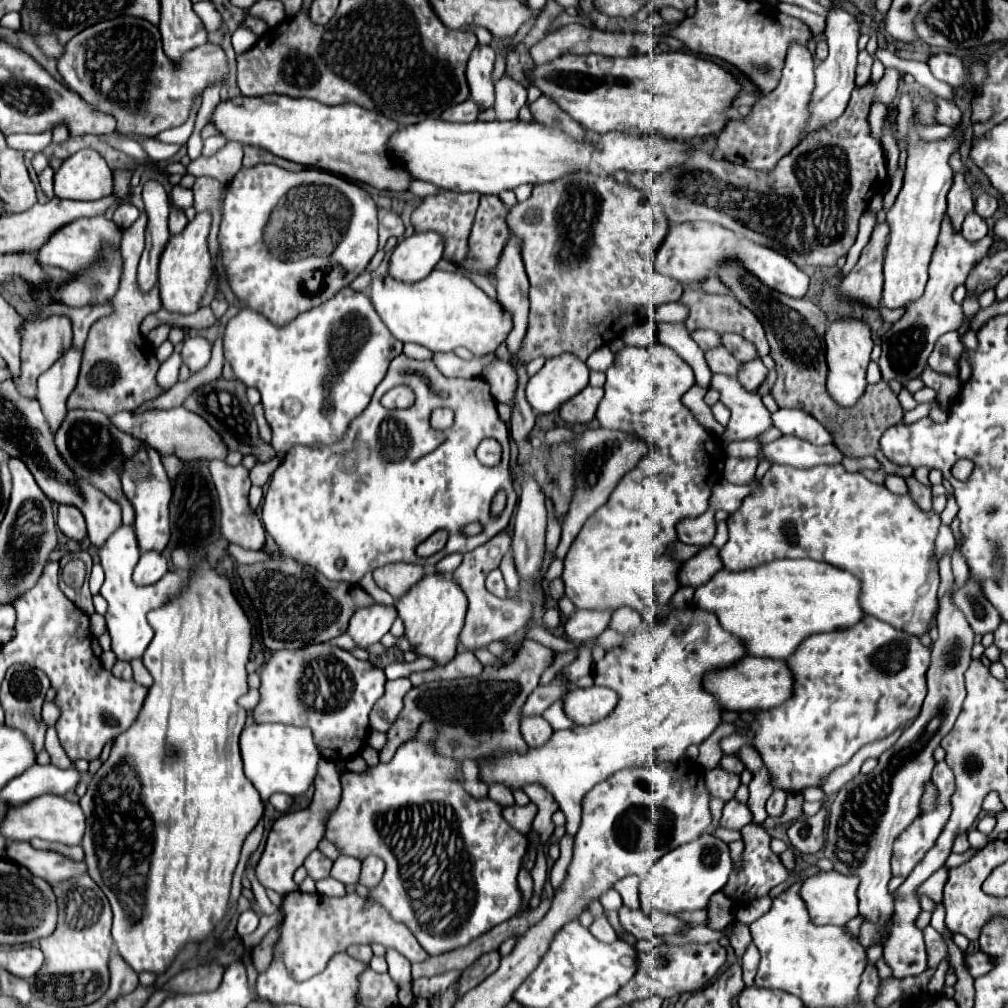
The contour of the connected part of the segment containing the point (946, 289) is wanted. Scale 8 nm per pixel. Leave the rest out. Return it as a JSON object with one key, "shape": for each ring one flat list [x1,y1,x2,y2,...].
{"shape":[[944,215,938,245,932,255,930,279,928,279,924,295,916,303,910,303,906,307,906,313,900,317,900,321,896,321,882,337,882,357,880,357,878,365,880,365,884,381,896,379,900,383,906,383,906,381,918,377,924,371,924,367,928,365,926,361,928,361,930,353,934,351,936,339,940,335,944,335,948,331,956,331,960,327,964,315,962,315,962,307,952,301,952,289,956,289,958,285,962,285,966,281,970,269,982,257,986,257,992,243,994,243,992,235,986,235,982,241,976,241,976,243,966,241,962,237,962,233,954,229,950,217]]}

